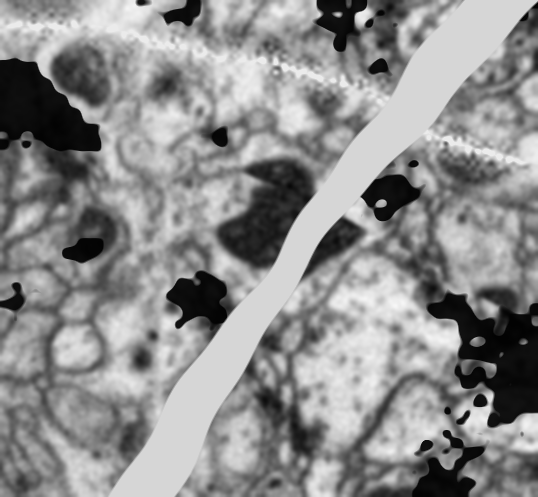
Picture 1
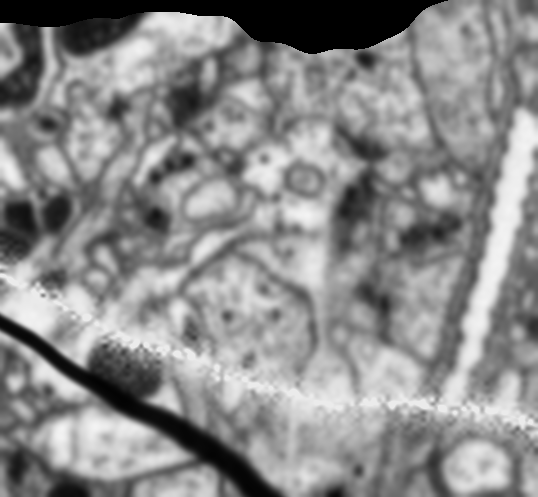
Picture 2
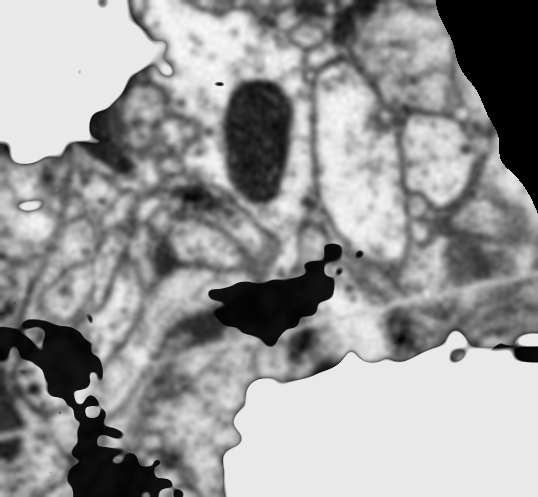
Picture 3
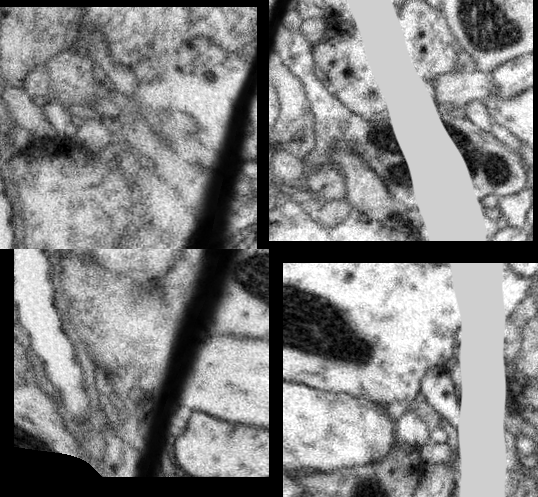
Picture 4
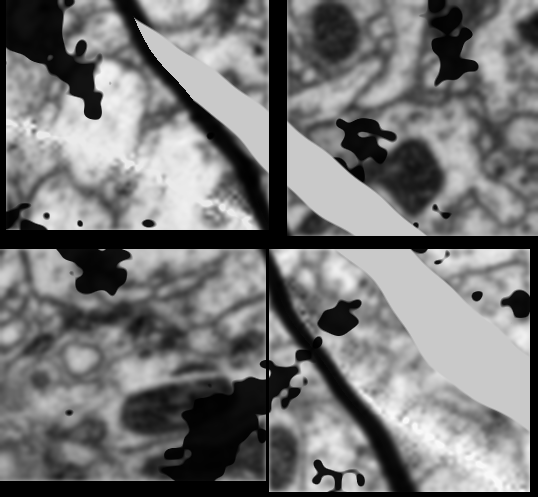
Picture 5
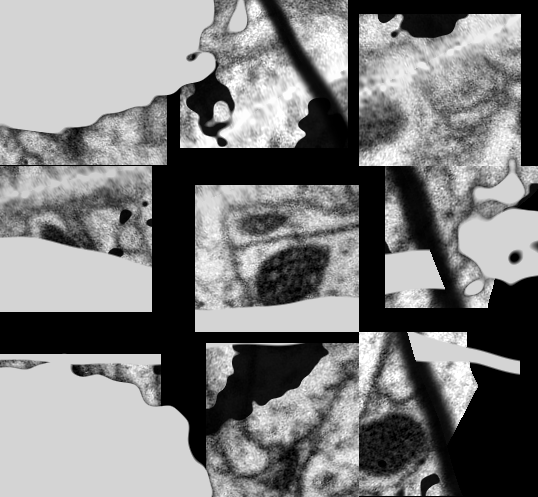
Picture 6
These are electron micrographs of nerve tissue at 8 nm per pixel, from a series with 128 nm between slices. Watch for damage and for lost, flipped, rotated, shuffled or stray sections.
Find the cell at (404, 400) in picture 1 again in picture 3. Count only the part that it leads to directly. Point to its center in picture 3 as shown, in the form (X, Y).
(439, 159)

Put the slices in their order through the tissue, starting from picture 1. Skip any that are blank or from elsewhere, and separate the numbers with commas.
1, 5, 6, 2, 4, 3

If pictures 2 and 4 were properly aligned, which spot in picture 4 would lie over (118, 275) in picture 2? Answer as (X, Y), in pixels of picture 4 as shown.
(321, 201)

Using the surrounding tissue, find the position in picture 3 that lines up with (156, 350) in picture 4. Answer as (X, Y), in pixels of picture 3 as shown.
(363, 324)

